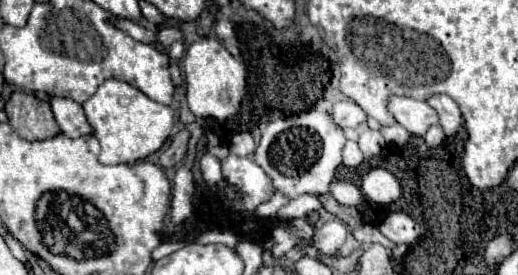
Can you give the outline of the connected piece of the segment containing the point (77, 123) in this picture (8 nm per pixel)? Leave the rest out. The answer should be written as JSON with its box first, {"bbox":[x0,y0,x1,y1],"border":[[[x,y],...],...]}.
{"bbox":[51,98,91,138],"border":[[[51,98],[51,108],[61,132],[69,138],[79,138],[91,134],[91,126],[85,118],[83,106],[69,98]]]}

